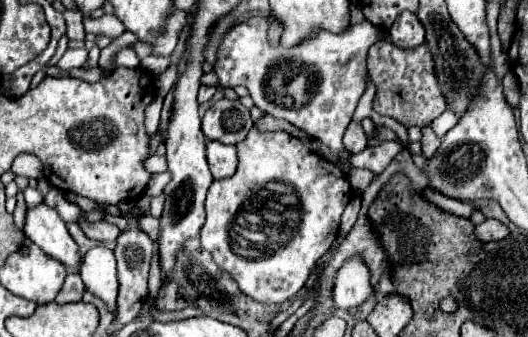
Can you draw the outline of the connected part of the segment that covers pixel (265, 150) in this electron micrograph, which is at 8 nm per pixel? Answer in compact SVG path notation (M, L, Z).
M252 128L248 136L236 144L238 170L234 176L214 180L206 196L206 224L200 230L200 242L212 252L214 262L230 272L240 290L262 302L282 304L292 300L308 282L316 262L326 254L338 236L340 216L352 198L352 188L342 170L316 152L308 150L298 138L286 132L266 132Z

